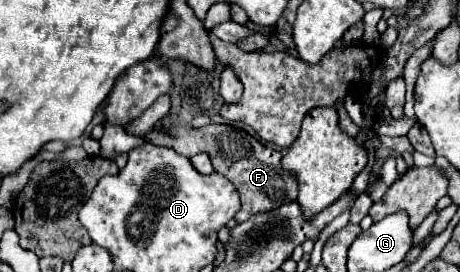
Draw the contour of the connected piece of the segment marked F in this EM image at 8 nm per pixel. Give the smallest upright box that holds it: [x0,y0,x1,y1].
[146,115,298,221]

